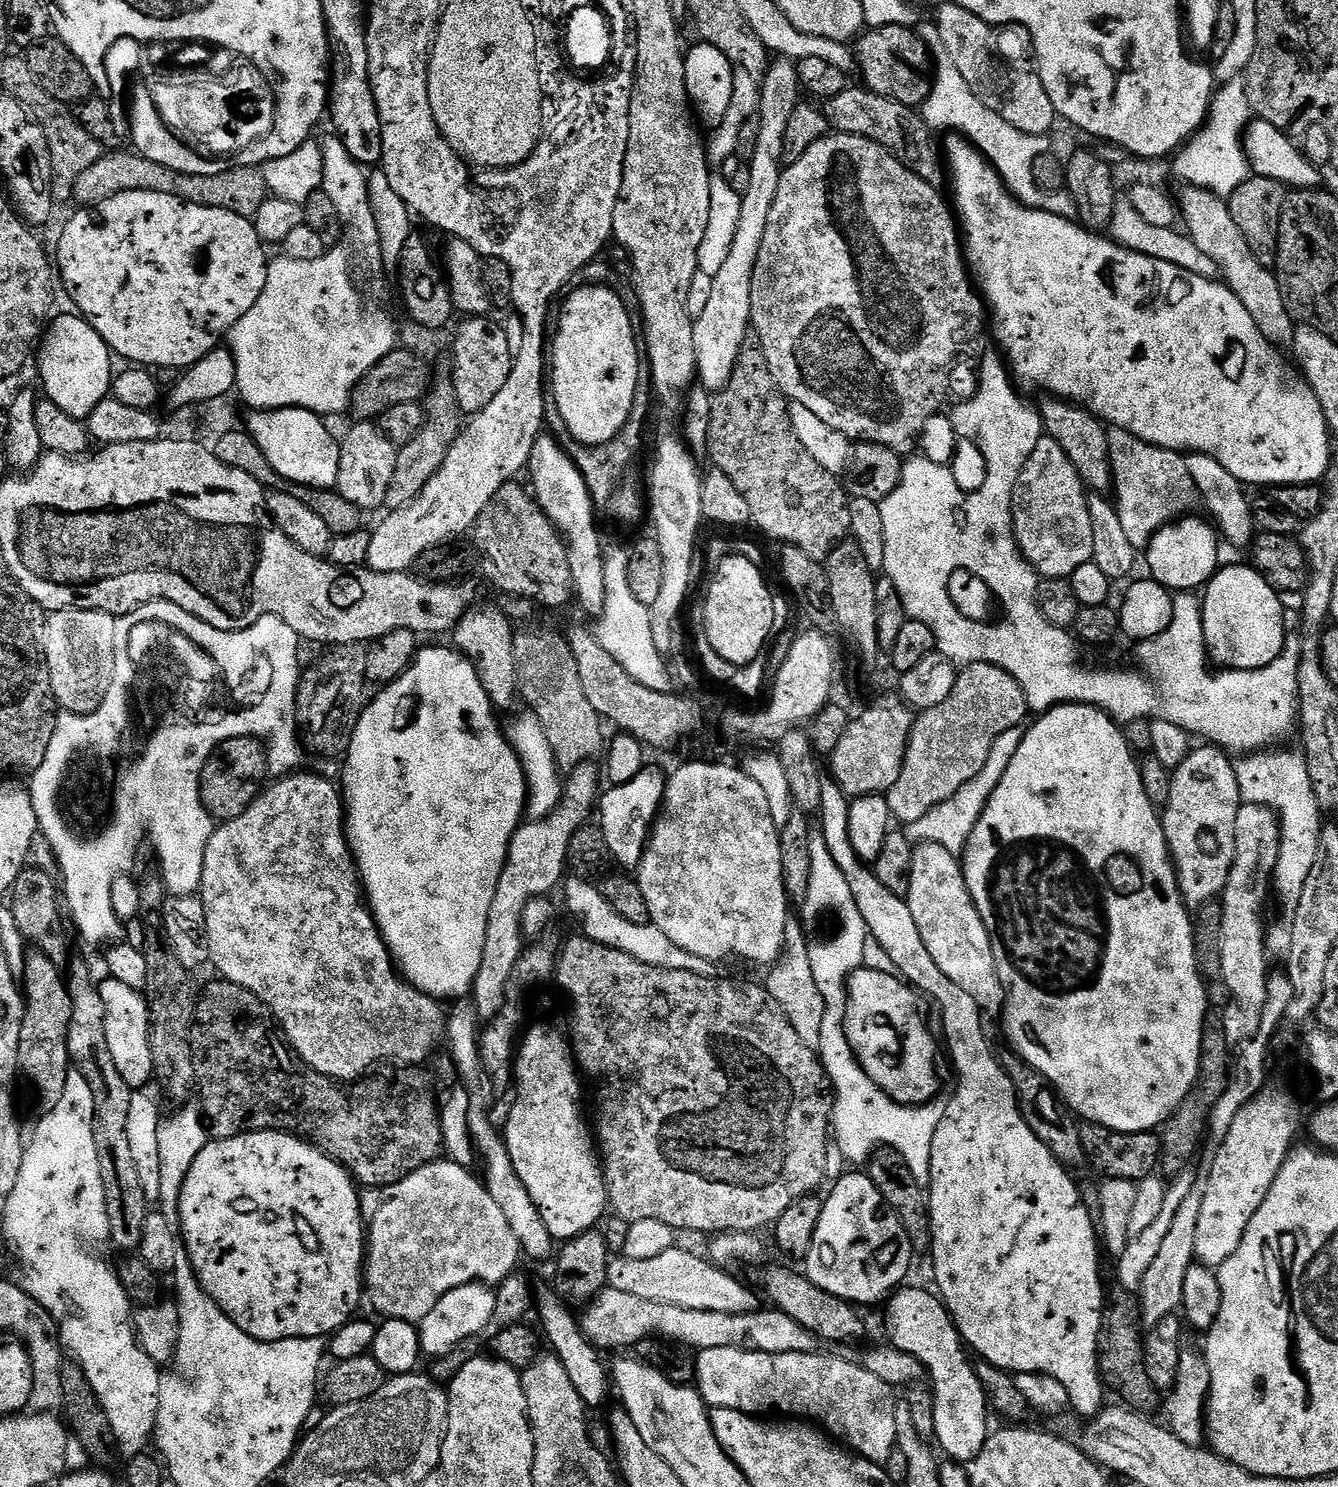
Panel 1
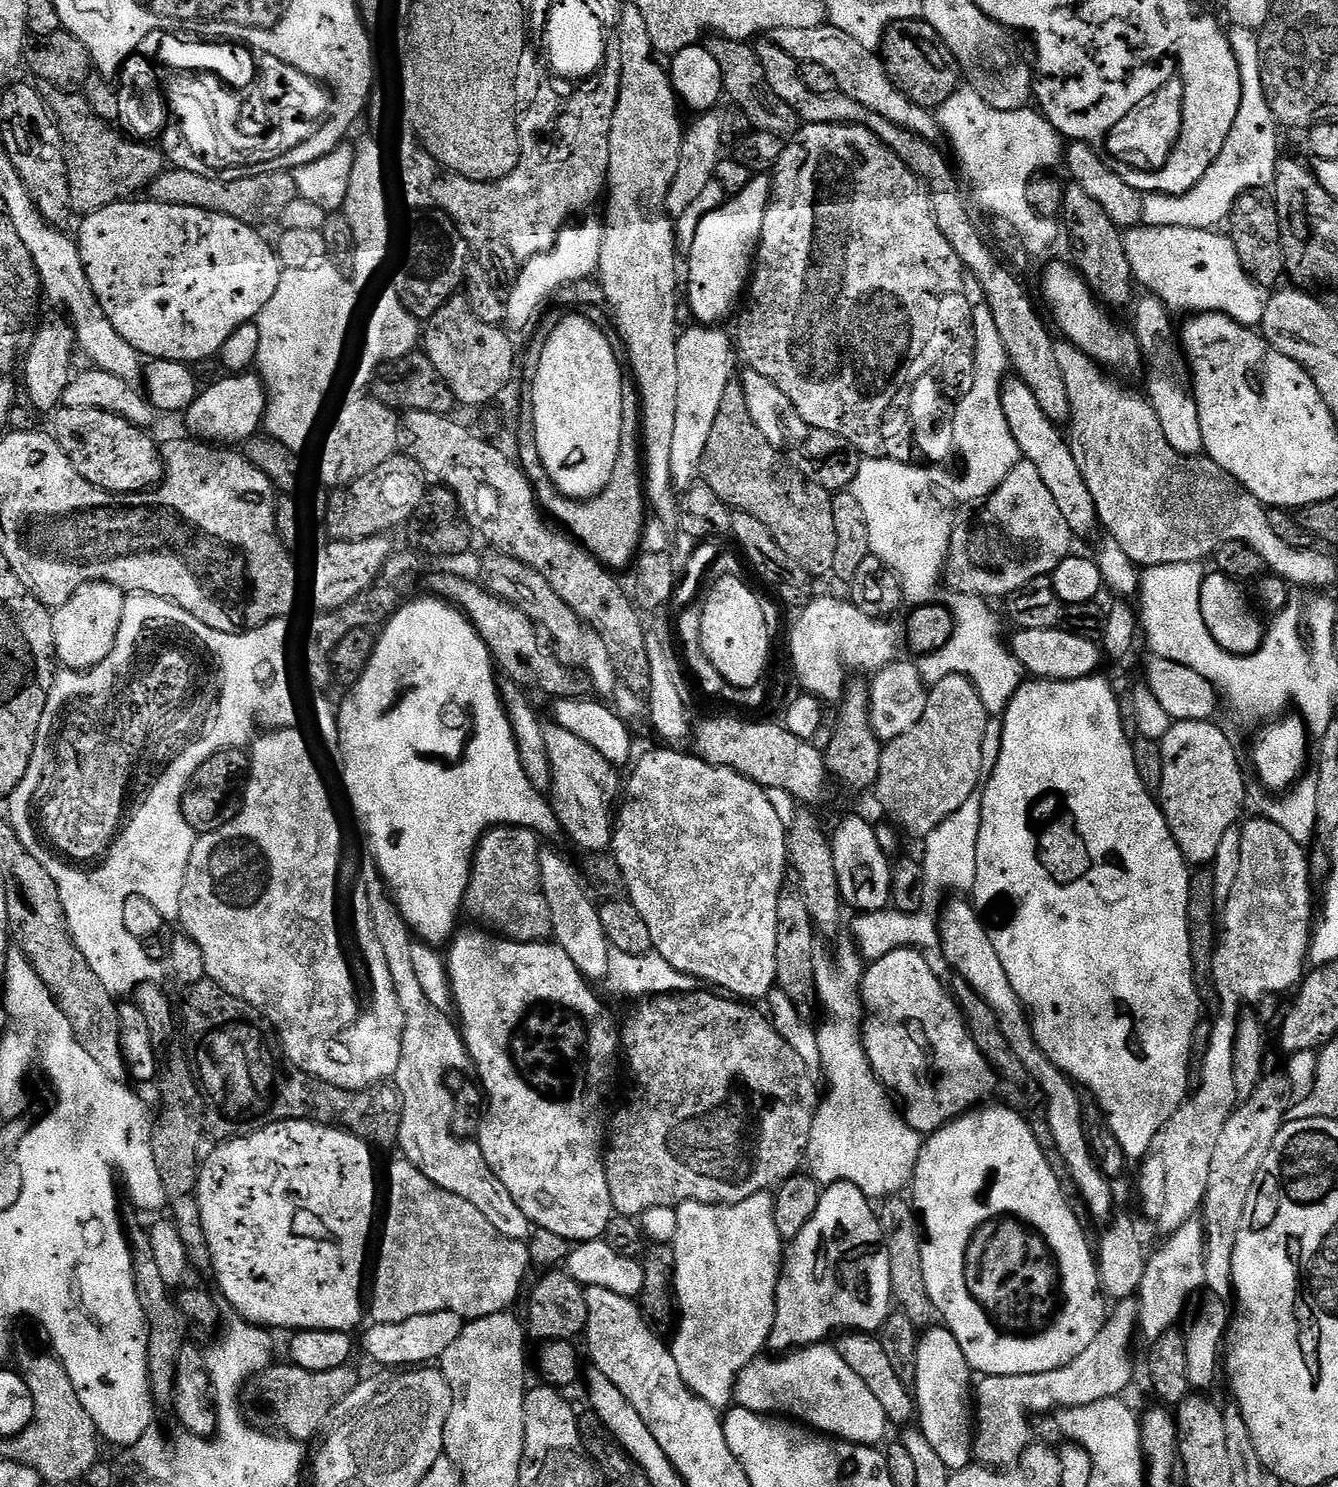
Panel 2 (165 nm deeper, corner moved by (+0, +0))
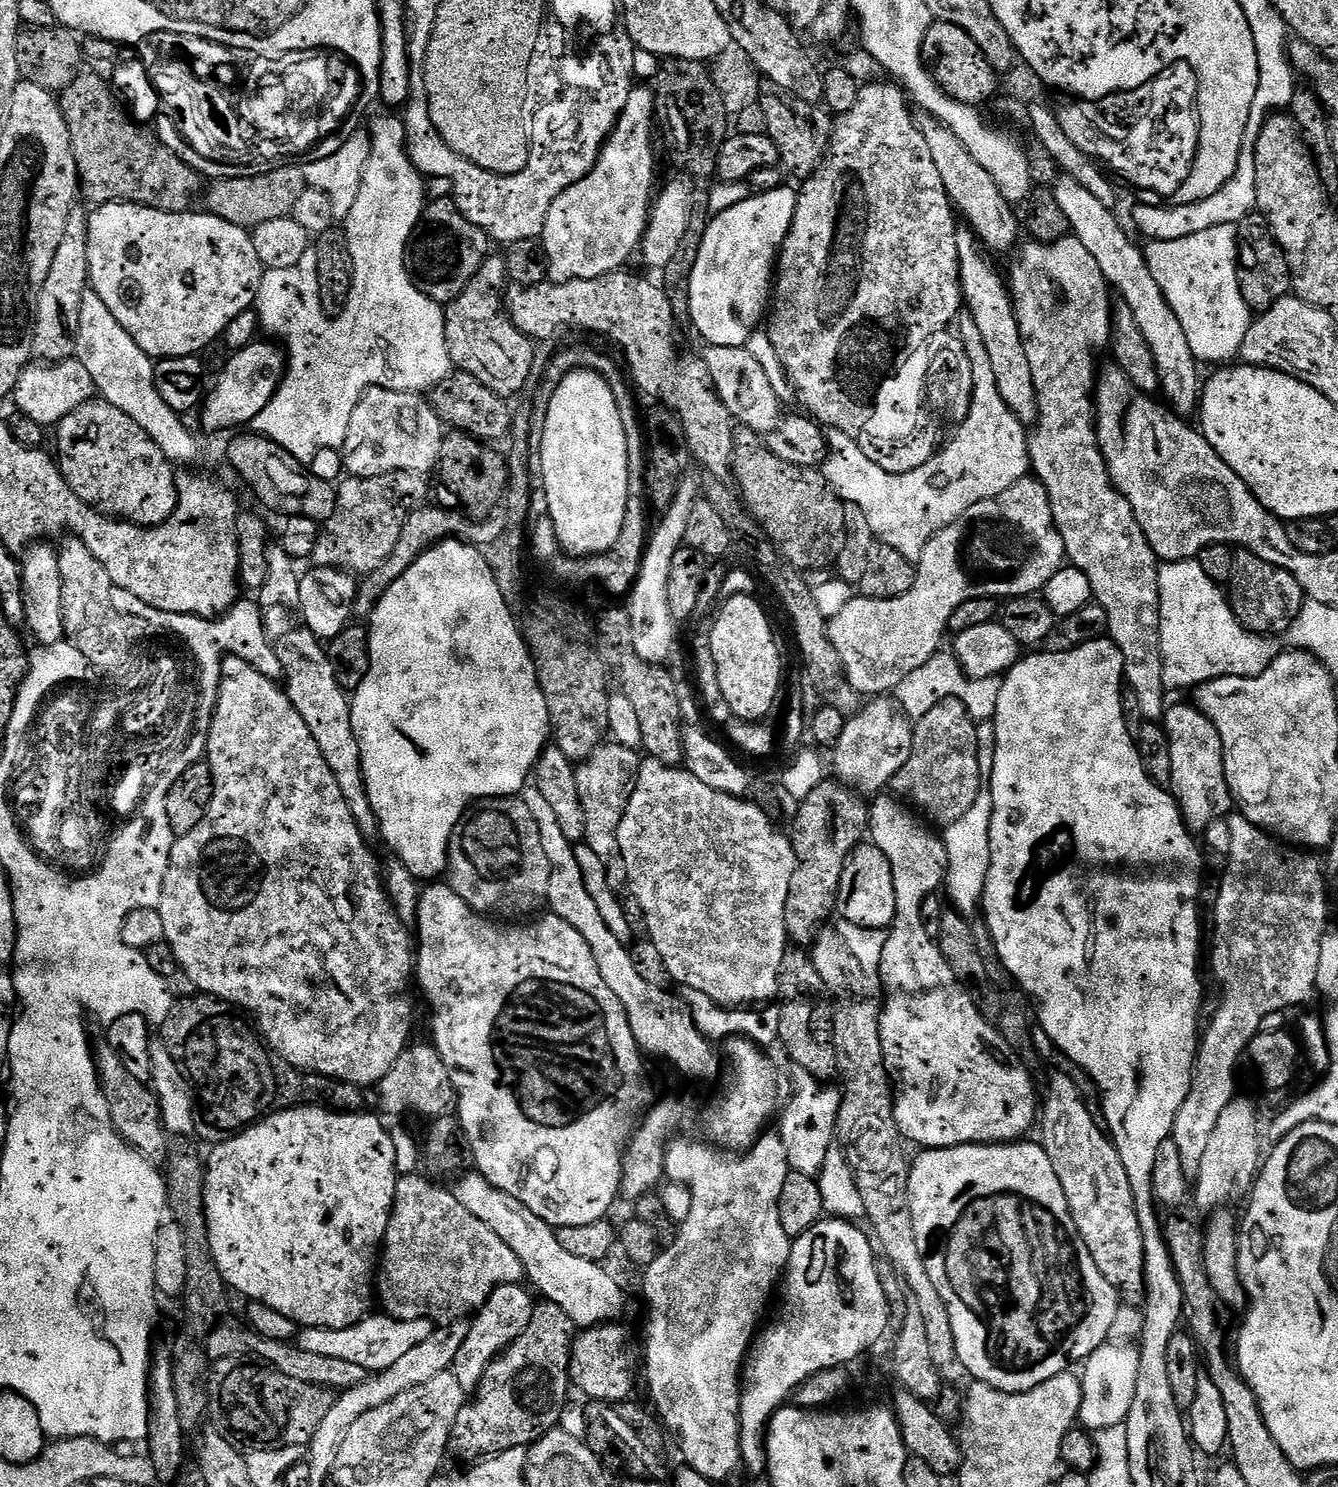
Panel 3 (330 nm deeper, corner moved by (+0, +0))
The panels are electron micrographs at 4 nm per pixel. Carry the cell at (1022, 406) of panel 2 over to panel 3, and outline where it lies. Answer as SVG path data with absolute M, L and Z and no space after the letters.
M961 227L956 237L962 304L974 316L975 325L978 326L979 334L982 334L982 343L985 344L986 354L990 358L990 370L994 370L994 382L998 382L998 394L1002 394L1002 402L1010 406L1021 424L1035 425L1040 407L1034 390L1034 374L1030 374L1024 336L1018 330L1016 305L1012 303L1009 287L1005 279L1003 282L1000 278L995 266L988 261L989 253L982 247L971 228Z

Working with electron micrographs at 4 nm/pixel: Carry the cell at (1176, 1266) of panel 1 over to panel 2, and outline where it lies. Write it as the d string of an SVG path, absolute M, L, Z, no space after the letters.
M1129 1298L1127 1300L1119 1301L1115 1305L1117 1308L1111 1309L1110 1315L1105 1319L1102 1330L1098 1330L1098 1338L1094 1338L1094 1342L1090 1342L1090 1346L1086 1346L1086 1350L1078 1356L1078 1358L1072 1363L1065 1366L1065 1368L1059 1368L1058 1370L1050 1370L1049 1372L1043 1372L1042 1374L1014 1374L1013 1376L984 1376L983 1379L975 1385L974 1388L974 1429L975 1429L975 1451L974 1456L977 1461L983 1467L994 1468L997 1470L1007 1470L1016 1465L1022 1458L1022 1454L1034 1440L1033 1433L1033 1416L1034 1414L1051 1413L1053 1410L1063 1410L1066 1408L1077 1408L1078 1406L1086 1406L1090 1402L1102 1402L1106 1398L1111 1396L1121 1397L1123 1392L1128 1386L1132 1384L1134 1379L1134 1373L1132 1373L1132 1339L1138 1336L1138 1325L1140 1323L1140 1306L1135 1299Z

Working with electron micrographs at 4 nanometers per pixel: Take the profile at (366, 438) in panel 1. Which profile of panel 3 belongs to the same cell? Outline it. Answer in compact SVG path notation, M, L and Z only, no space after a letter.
M368 388L350 414L350 430L342 449L344 472L365 480L391 472L428 474L440 462L446 425L421 393Z

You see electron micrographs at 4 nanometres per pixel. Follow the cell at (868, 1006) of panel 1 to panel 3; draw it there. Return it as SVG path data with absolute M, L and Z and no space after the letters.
M877 795L868 805L871 843L886 854L886 862L890 862L890 870L894 874L896 913L891 928L887 929L888 941L878 975L885 998L884 1015L880 1018L882 1050L889 1073L894 1074L898 1081L899 1095L894 1100L896 1124L905 1141L912 1143L913 1140L924 1150L963 1144L1016 1142L1027 1137L1024 1135L1038 1120L1036 1088L1032 1085L1034 1076L1012 1052L997 1025L980 1011L972 993L960 983L954 970L950 970L950 962L946 962L939 943L926 930L924 903L928 896L941 891L948 868L944 841L931 830L911 807L905 806L895 795Z

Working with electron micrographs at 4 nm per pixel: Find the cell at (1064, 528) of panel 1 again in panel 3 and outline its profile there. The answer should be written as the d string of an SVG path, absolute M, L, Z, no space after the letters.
M1025 478L1014 482L1010 490L1002 490L1002 494L968 507L950 526L930 538L919 558L914 586L910 586L906 594L885 600L871 600L869 596L857 595L842 607L840 614L831 617L828 636L834 642L834 650L838 650L850 686L854 686L861 697L892 694L910 681L910 674L918 666L926 666L926 662L941 651L943 644L940 643L946 637L950 618L962 602L983 596L1015 598L1043 593L1050 578L1054 578L1056 571L1065 564L1062 534L1054 522L1046 486L1035 478Z

